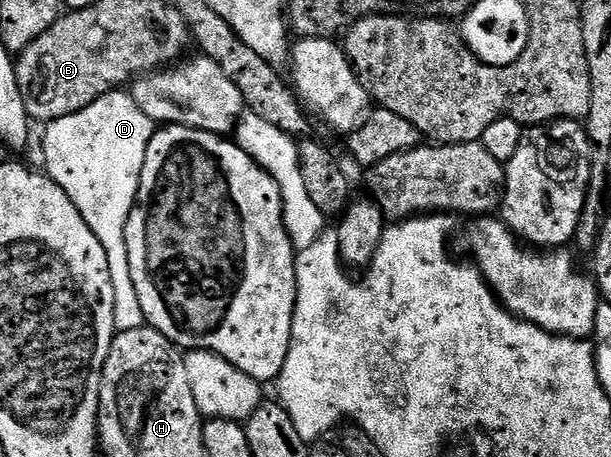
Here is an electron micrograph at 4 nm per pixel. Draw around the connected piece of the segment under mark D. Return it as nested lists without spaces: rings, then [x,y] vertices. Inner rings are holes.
[[[114,90],[99,97],[91,106],[75,114],[67,114],[58,120],[50,120],[45,128],[45,165],[44,171],[75,202],[83,222],[91,226],[91,234],[99,238],[103,251],[107,254],[107,266],[111,274],[111,290],[115,290],[115,326],[117,332],[139,330],[146,327],[143,306],[139,306],[139,294],[135,294],[135,281],[131,279],[131,258],[127,258],[127,218],[137,200],[137,191],[141,185],[143,162],[147,146],[151,142],[155,125],[143,110],[135,103],[132,95],[125,90]]]

